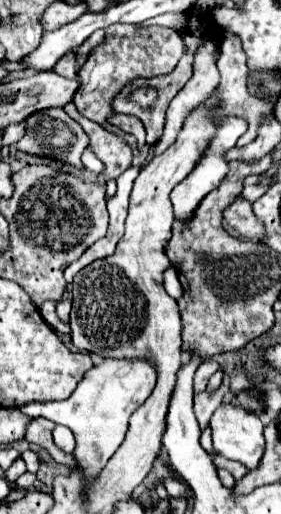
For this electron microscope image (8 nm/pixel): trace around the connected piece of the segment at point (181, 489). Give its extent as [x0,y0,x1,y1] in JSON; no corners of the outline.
[164,477,186,497]

